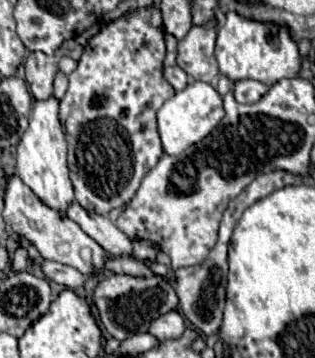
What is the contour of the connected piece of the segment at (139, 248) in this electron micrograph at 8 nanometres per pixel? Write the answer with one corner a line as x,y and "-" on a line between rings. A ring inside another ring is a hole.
134,239
134,251
132,255
138,259
138,261
152,261
156,263
156,255
158,255
158,247
154,247
154,243
146,243
142,239

